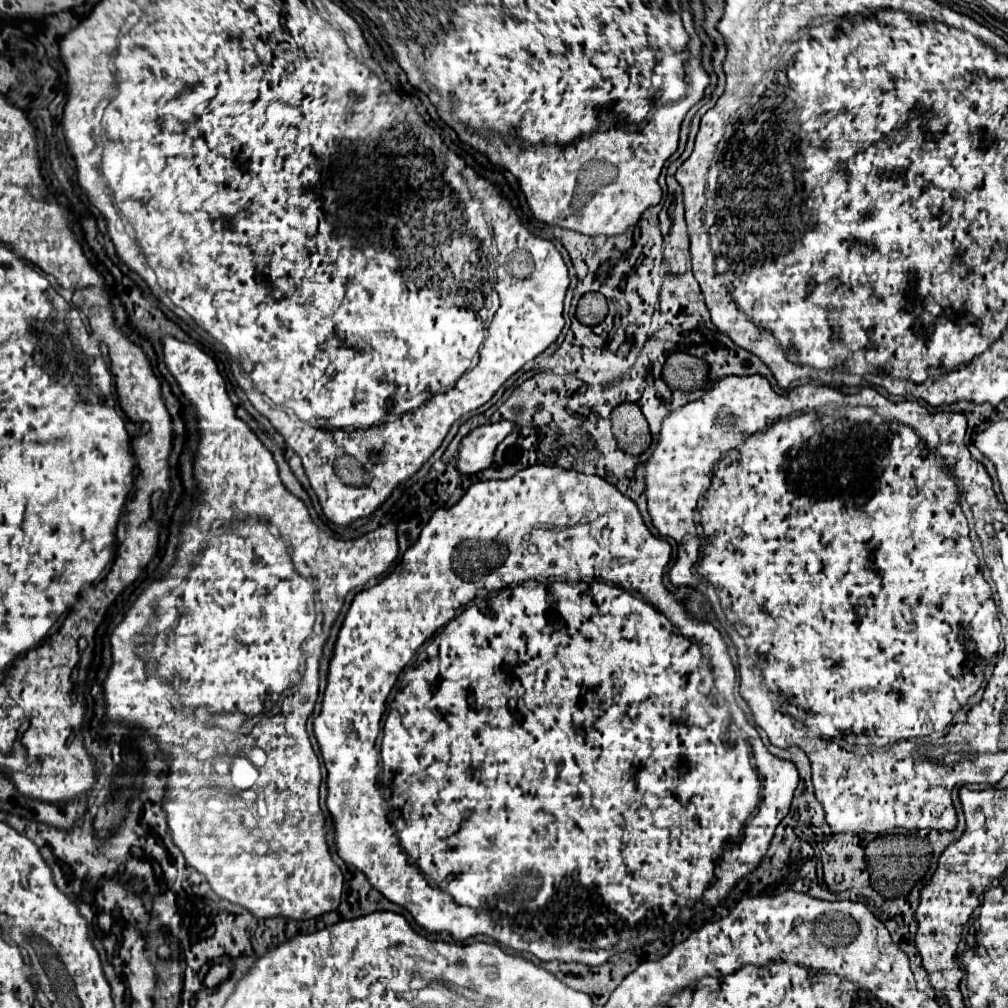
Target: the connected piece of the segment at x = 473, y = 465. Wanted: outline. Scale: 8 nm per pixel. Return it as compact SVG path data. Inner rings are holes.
M501 420L495 424L485 424L475 430L471 430L463 440L459 448L457 458L457 470L461 474L475 474L491 466L493 452L497 450L497 444L513 432L515 424Z

